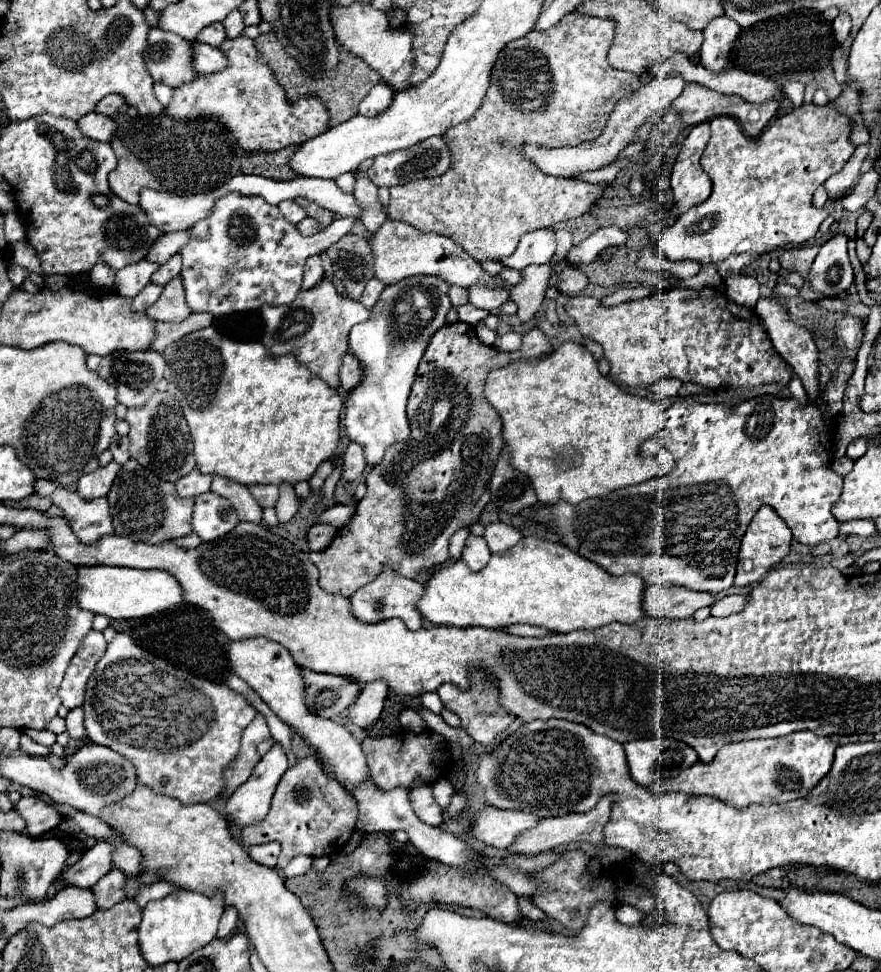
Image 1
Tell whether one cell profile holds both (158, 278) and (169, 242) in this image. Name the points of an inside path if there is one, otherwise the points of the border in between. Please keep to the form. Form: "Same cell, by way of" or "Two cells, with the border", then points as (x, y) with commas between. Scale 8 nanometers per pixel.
Two cells, with the border (159, 266), (162, 266), (164, 263), (167, 263), (174, 255), (179, 254)

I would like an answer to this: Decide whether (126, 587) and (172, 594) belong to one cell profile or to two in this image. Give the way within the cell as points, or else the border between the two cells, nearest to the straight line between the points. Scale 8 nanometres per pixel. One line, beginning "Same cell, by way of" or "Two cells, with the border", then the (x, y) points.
Same cell, by way of (149, 595)

